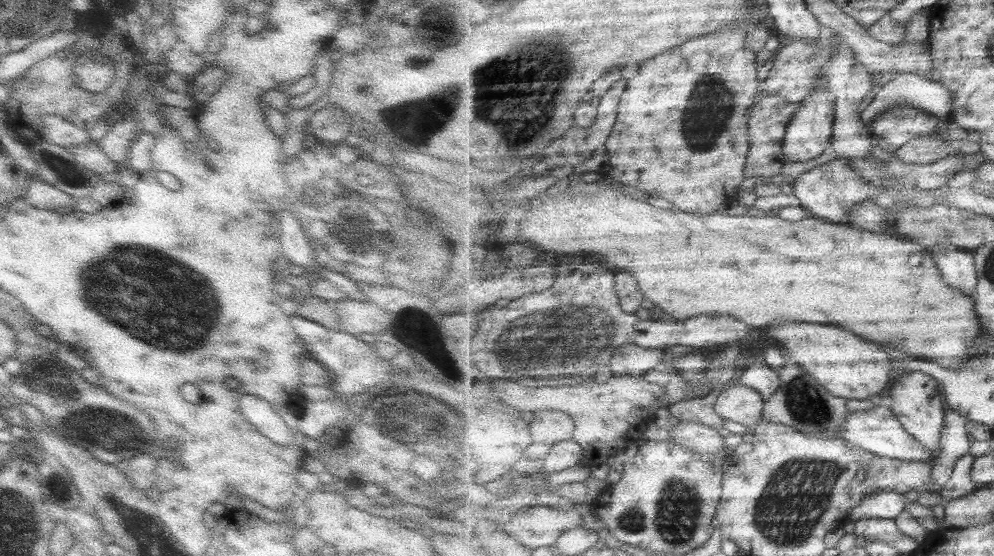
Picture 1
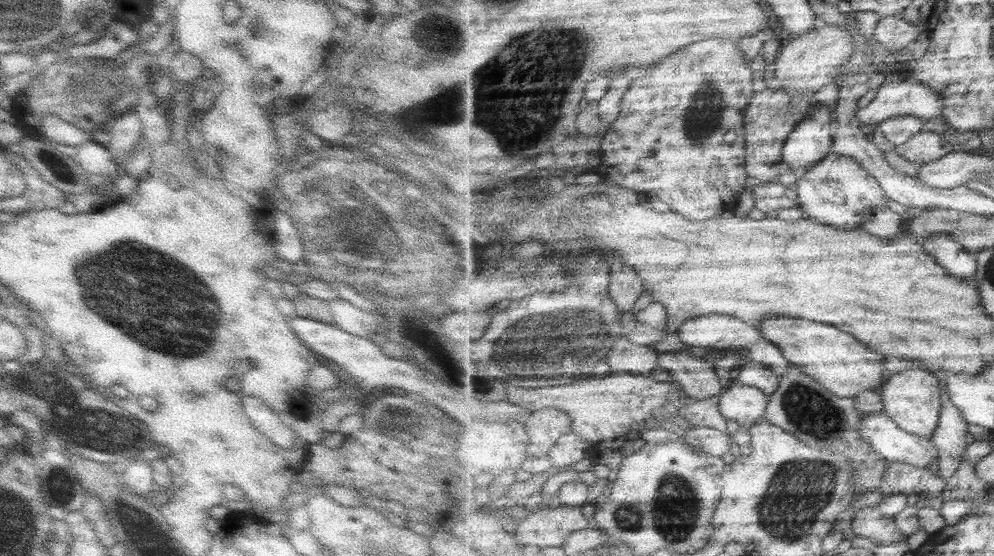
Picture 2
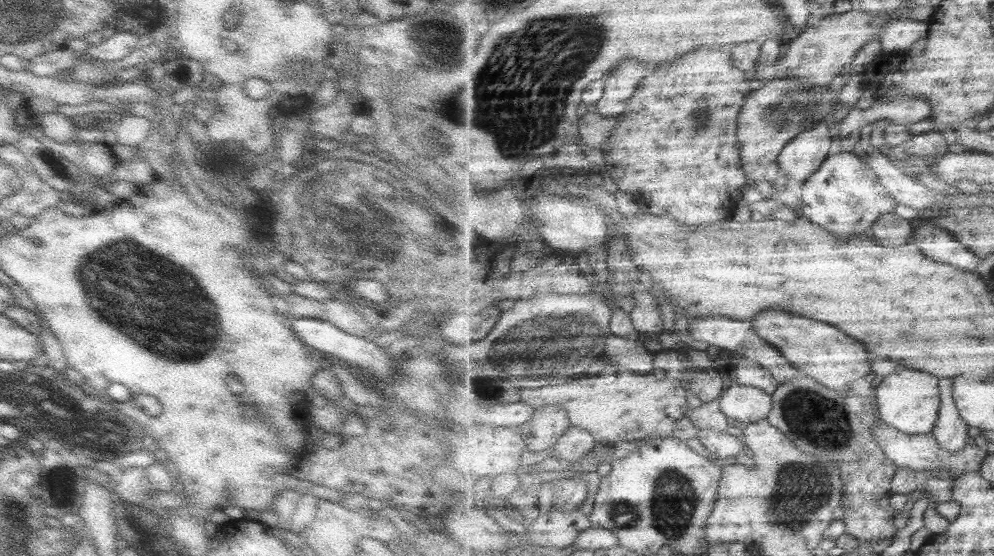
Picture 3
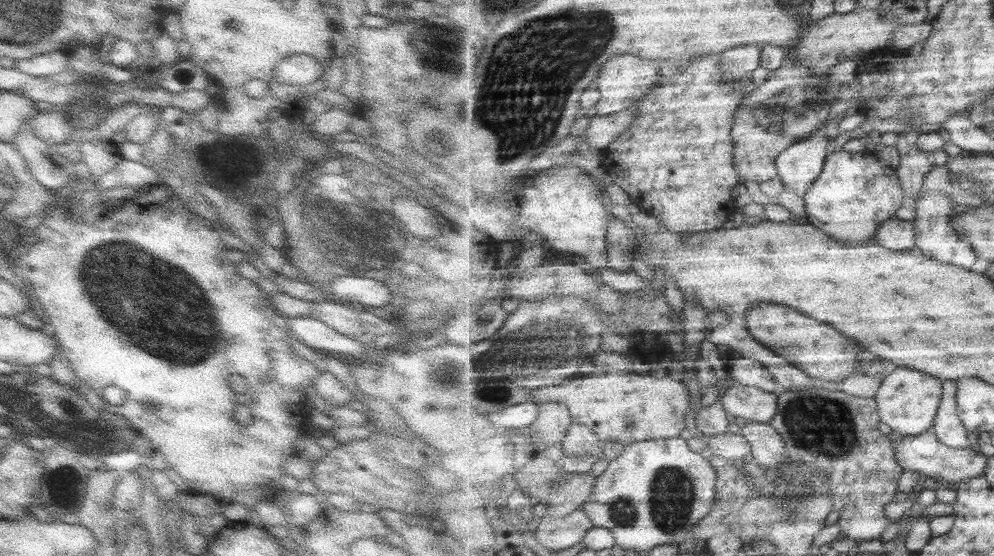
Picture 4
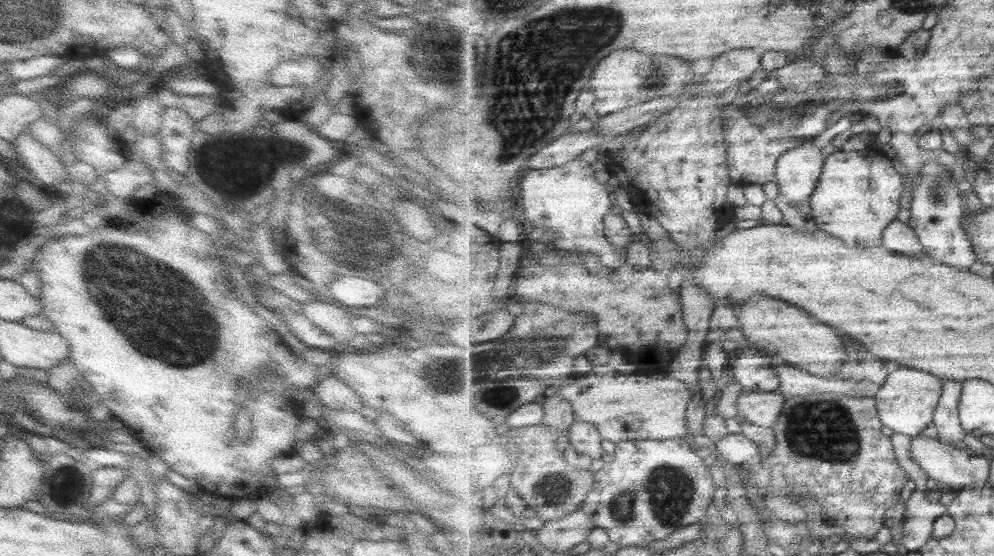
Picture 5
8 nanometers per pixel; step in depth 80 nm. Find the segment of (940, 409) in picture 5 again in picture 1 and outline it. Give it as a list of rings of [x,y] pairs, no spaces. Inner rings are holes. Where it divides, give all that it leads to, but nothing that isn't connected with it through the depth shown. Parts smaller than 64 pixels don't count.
[[[949,410],[949,416],[945,417],[944,437],[941,438],[940,446],[937,448],[939,454],[932,467],[932,479],[934,484],[932,492],[939,493],[943,484],[951,478],[953,468],[961,456],[970,453],[972,438],[967,432],[968,418],[965,418],[956,410]]]

